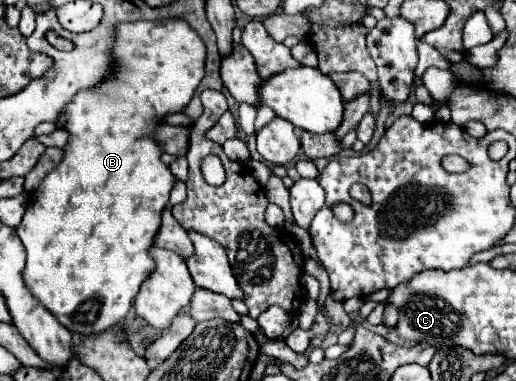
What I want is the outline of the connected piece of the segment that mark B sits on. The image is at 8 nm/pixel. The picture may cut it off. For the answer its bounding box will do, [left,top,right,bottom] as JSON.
[17,18,205,336]

